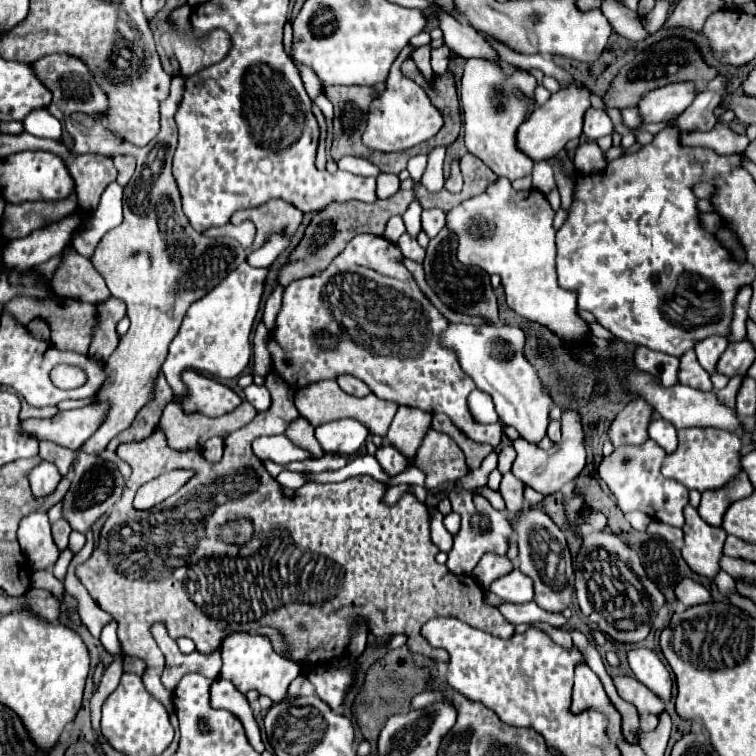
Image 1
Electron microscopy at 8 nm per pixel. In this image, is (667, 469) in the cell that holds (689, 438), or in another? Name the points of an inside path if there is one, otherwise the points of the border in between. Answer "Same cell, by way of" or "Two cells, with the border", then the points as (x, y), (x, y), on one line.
Same cell, by way of (681, 455)

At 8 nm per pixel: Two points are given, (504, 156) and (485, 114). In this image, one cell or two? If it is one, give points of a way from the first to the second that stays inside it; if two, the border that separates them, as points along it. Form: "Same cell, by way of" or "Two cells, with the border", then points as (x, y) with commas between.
Same cell, by way of (499, 135)

